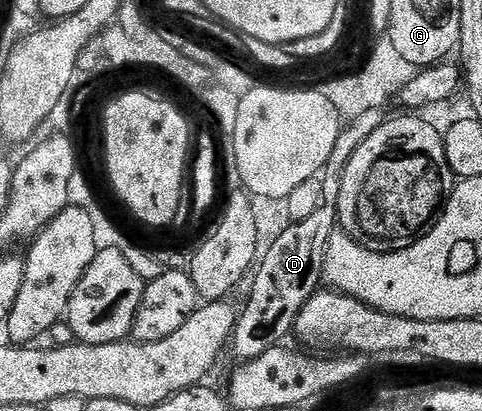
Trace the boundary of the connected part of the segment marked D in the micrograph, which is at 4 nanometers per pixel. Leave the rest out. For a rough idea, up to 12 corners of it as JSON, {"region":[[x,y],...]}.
{"region":[[372,112],[350,119],[320,175],[317,208],[288,223],[250,277],[229,352],[282,345],[320,291],[349,158]]}

